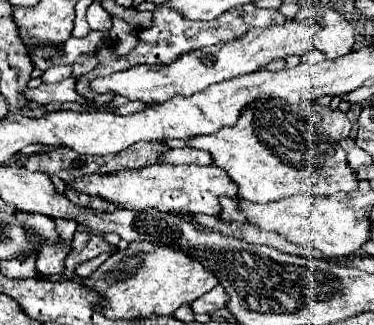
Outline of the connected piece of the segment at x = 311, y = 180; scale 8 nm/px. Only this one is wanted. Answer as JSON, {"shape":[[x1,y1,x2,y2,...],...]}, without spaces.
{"shape":[[255,101,239,117,237,127,223,127,213,135,189,139,189,147,205,149,213,155,213,165,221,167,237,185,239,199,271,203,293,195,329,197,339,191,357,189,357,173,349,169,339,141,347,137,351,123,341,111,331,111,319,103,287,105,283,101]]}

